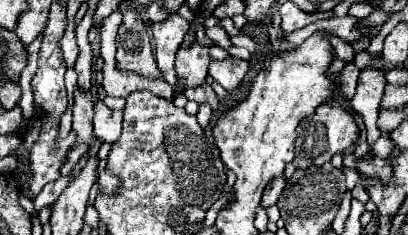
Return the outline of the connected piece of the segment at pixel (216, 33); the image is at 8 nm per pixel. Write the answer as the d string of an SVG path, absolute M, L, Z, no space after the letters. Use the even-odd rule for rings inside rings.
M211 27L211 29L205 29L205 33L209 35L209 39L211 39L215 45L221 45L223 49L229 49L229 47L231 47L229 37L225 35L223 29L219 29L219 27Z

